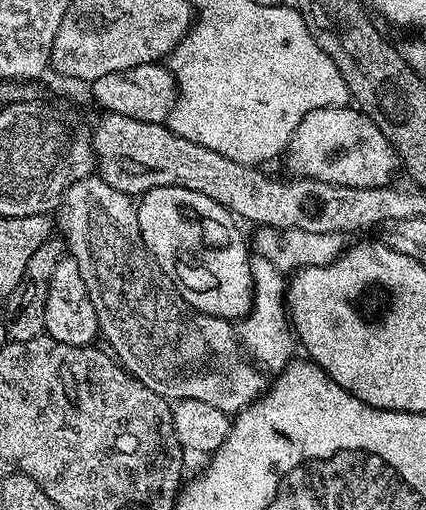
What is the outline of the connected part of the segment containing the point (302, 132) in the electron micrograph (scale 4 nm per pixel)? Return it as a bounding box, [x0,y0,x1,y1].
[288,105,399,187]

